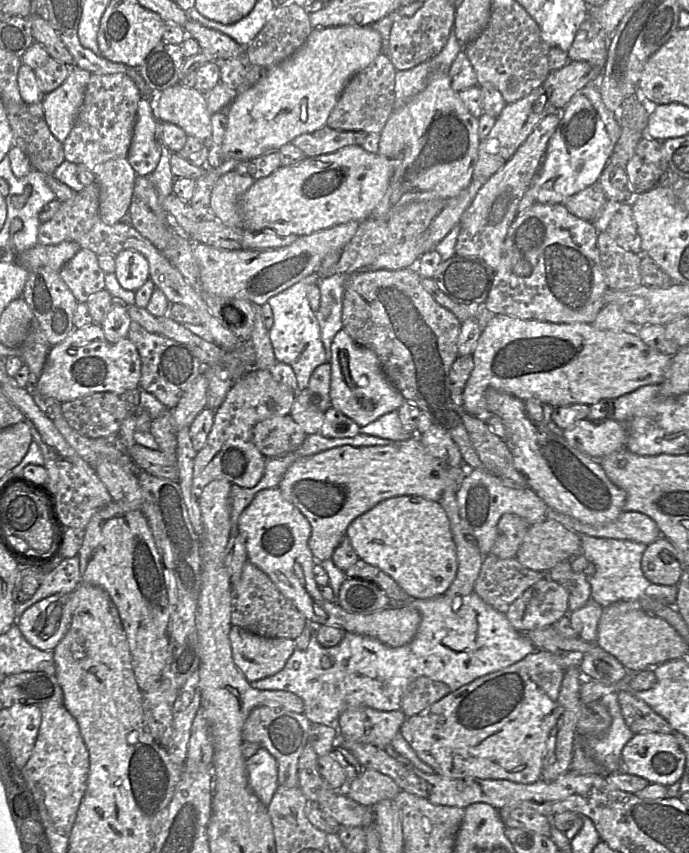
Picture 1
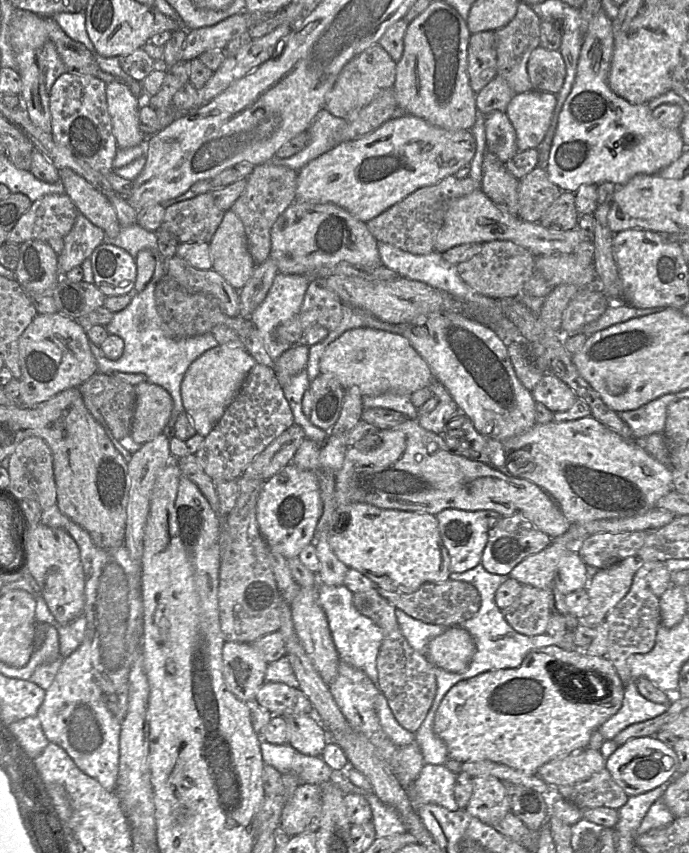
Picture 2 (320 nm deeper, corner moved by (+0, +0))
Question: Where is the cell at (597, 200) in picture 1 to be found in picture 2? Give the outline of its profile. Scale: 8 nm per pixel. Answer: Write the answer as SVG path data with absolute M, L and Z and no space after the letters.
M537 166L519 180L518 217L538 222L561 193L562 190L549 180L547 171Z

